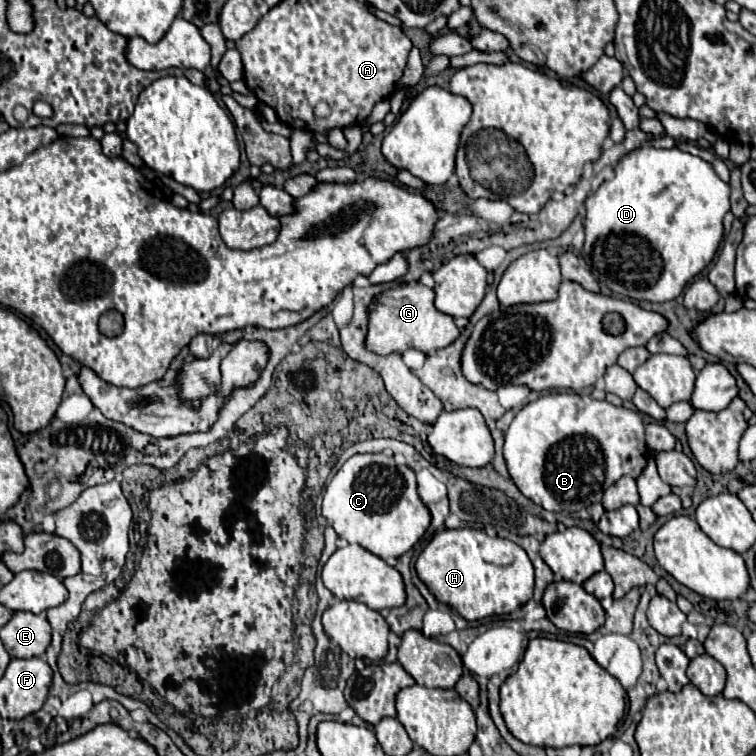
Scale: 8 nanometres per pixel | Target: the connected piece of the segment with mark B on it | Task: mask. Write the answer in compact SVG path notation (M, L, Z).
M550 393L528 403L510 423L504 443L504 459L516 487L536 505L548 511L576 513L602 499L602 493L622 475L638 477L648 463L642 417L626 407L614 407L608 401L576 393Z

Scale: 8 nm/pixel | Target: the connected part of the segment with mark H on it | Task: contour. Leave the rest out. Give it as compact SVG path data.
M444 529L420 553L418 577L430 593L454 607L466 621L490 615L506 615L530 601L534 593L534 569L526 551L502 537L488 537L478 529Z

